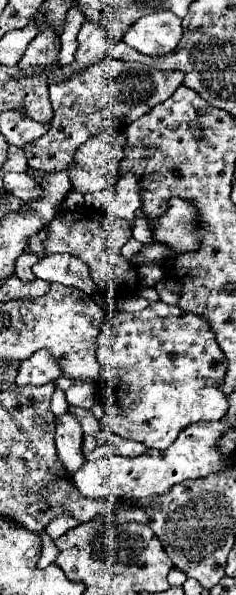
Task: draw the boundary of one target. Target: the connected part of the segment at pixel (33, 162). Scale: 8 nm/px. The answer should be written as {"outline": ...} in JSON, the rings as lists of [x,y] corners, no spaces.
{"outline":[[[105,57],[103,61],[91,65],[91,69],[85,69],[63,83],[49,85],[55,117],[51,129],[43,137],[23,147],[29,167],[37,171],[65,169],[65,165],[71,165],[75,149],[87,141],[87,137],[99,133],[99,129],[127,127],[131,121],[151,111],[157,103],[169,99],[183,83],[183,77],[183,73],[167,73],[147,65],[123,63],[119,59]]]}

